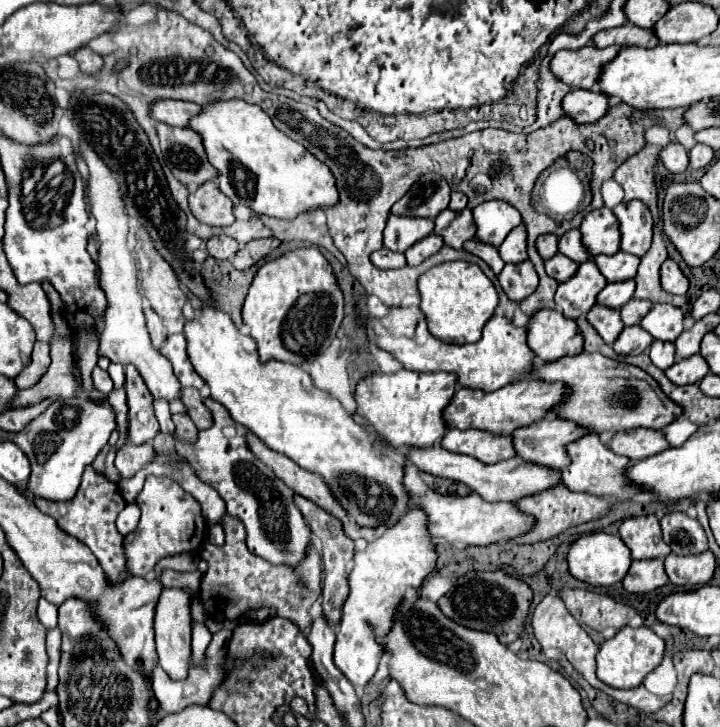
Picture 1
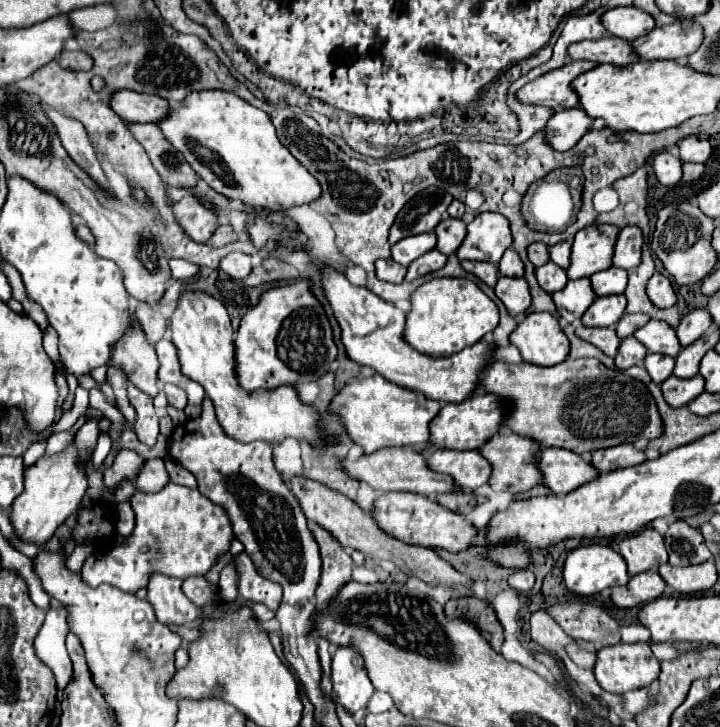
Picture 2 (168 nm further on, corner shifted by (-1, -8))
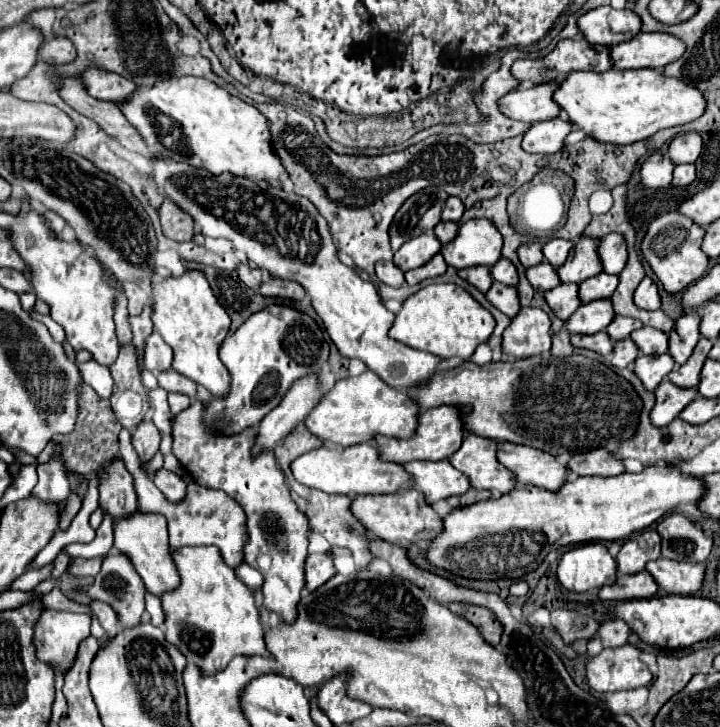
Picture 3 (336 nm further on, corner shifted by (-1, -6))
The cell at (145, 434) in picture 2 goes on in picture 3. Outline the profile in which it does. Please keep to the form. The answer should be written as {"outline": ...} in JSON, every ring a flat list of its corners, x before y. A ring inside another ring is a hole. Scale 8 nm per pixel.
{"outline":[[141,423,137,429,133,429,131,443,133,443,133,449,139,455,141,469,159,451,159,441,161,441,161,435,159,435,159,431,157,431,157,427,153,423]]}

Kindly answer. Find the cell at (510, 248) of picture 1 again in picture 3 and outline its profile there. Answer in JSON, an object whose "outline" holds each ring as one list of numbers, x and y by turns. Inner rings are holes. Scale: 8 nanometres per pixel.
{"outline":[[499,259,493,267,491,267,491,277,503,285,517,285,517,269,513,267,511,261,505,261,505,259]]}

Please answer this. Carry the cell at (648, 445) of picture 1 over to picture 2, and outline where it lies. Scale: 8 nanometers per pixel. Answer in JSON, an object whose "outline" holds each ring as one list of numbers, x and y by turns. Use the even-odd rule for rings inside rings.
{"outline":[[623,443,623,445,601,449,601,451,593,451,593,455,591,455,591,463,599,469,599,473,641,465,643,461,647,461,645,451,635,449,631,443]]}

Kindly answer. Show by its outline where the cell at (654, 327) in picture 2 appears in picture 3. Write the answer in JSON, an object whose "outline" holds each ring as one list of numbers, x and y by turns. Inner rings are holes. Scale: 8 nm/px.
{"outline":[[641,327,631,333,633,343,645,353,645,355,661,355,665,353,665,333,653,329,653,327]]}

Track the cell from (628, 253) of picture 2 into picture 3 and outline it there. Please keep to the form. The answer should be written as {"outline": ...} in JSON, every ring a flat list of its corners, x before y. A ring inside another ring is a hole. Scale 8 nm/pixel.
{"outline":[[617,233,601,237,599,245,597,245,597,253,599,253,599,259,601,259,605,273,617,275,625,267,627,245,625,245,623,237,617,237]]}

